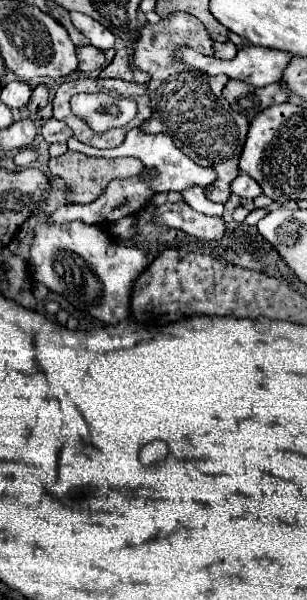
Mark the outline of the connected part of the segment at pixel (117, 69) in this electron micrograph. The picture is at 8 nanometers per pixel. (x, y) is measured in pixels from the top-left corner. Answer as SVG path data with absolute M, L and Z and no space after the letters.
M121 48L121 50L117 50L117 54L113 56L111 64L101 70L99 78L123 78L123 80L147 84L149 74L147 74L147 72L141 72L139 68L135 68L135 66L131 64L131 60L129 60L129 50L127 50L127 48Z

